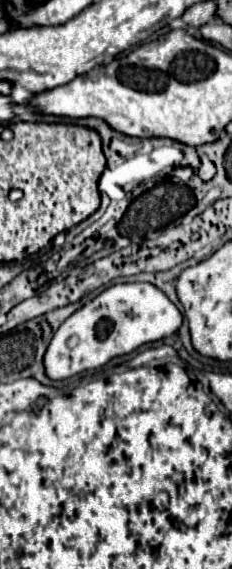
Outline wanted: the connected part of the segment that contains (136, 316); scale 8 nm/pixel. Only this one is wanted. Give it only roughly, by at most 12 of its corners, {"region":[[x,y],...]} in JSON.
{"region":[[117,283],[45,351],[49,379],[173,335],[179,309],[151,283]]}

